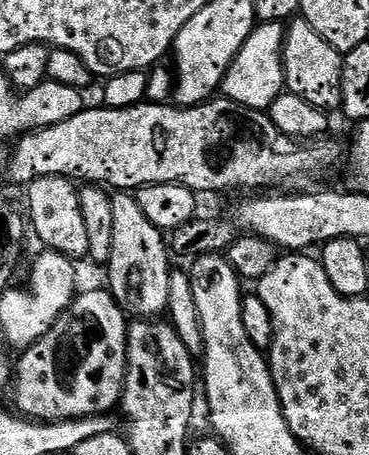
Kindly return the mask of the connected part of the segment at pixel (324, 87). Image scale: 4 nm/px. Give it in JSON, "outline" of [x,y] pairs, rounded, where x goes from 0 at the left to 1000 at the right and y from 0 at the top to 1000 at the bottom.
{"outline":[[[805,35],[780,51],[772,66],[772,103],[762,121],[772,160],[772,198],[780,204],[821,211],[832,229],[854,229],[854,237],[867,242],[921,244],[935,138],[927,112],[886,97],[886,88],[875,88],[875,79],[864,79],[864,70],[854,70],[854,62],[843,62],[843,53],[832,53],[827,40]]]}

